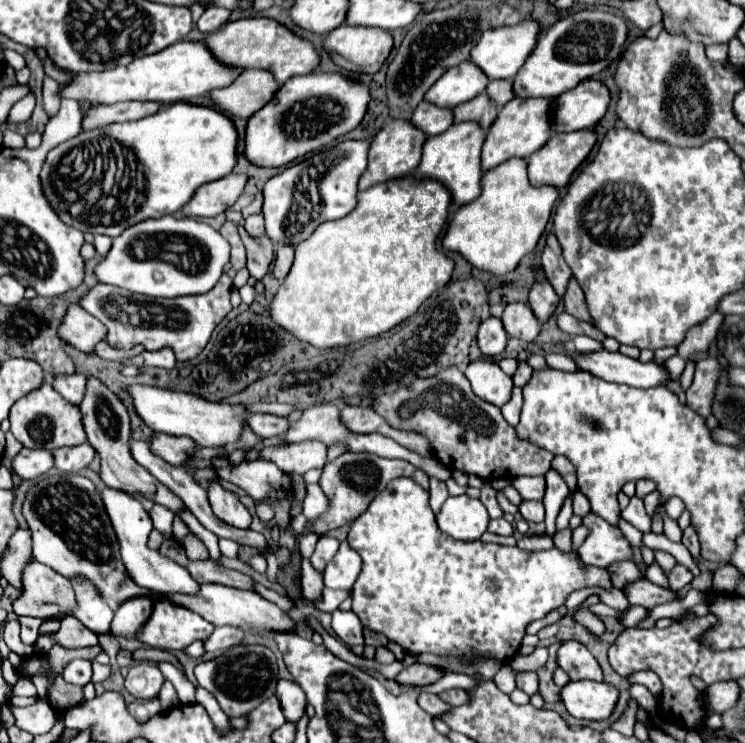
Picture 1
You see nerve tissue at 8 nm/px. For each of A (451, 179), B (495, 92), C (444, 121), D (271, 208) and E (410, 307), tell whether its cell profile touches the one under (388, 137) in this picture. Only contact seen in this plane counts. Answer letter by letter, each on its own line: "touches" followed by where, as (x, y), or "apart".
A: touches (420, 156)
B: apart
C: touches (419, 128)
D: touches (367, 165)
E: touches (385, 180)

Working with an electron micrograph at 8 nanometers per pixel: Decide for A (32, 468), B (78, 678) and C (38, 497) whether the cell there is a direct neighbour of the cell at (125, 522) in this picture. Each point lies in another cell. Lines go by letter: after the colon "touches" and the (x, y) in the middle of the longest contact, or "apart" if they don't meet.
A: apart
B: apart
C: touches (119, 549)

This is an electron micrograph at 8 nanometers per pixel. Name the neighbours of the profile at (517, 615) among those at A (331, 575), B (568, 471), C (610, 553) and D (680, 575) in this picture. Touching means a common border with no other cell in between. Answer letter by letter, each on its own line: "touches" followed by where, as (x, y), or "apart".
A: touches (361, 562)
B: apart
C: touches (592, 565)
D: apart

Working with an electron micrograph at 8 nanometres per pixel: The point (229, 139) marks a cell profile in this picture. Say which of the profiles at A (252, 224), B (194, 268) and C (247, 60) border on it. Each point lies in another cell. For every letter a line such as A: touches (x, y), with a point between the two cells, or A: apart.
A: apart
B: touches (143, 220)
C: apart

